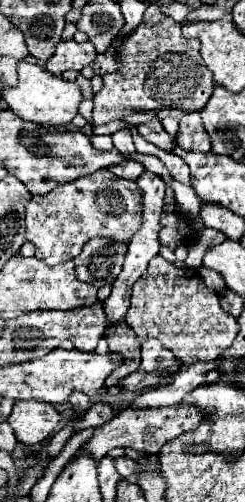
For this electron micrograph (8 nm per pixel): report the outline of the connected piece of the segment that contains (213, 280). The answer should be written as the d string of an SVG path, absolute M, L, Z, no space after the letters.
M202 267L198 273L200 273L200 277L202 277L202 281L206 283L208 289L212 289L216 293L220 293L222 289L226 289L226 283L224 283L224 279L222 279L220 273L216 273L212 269L206 269L206 267Z

